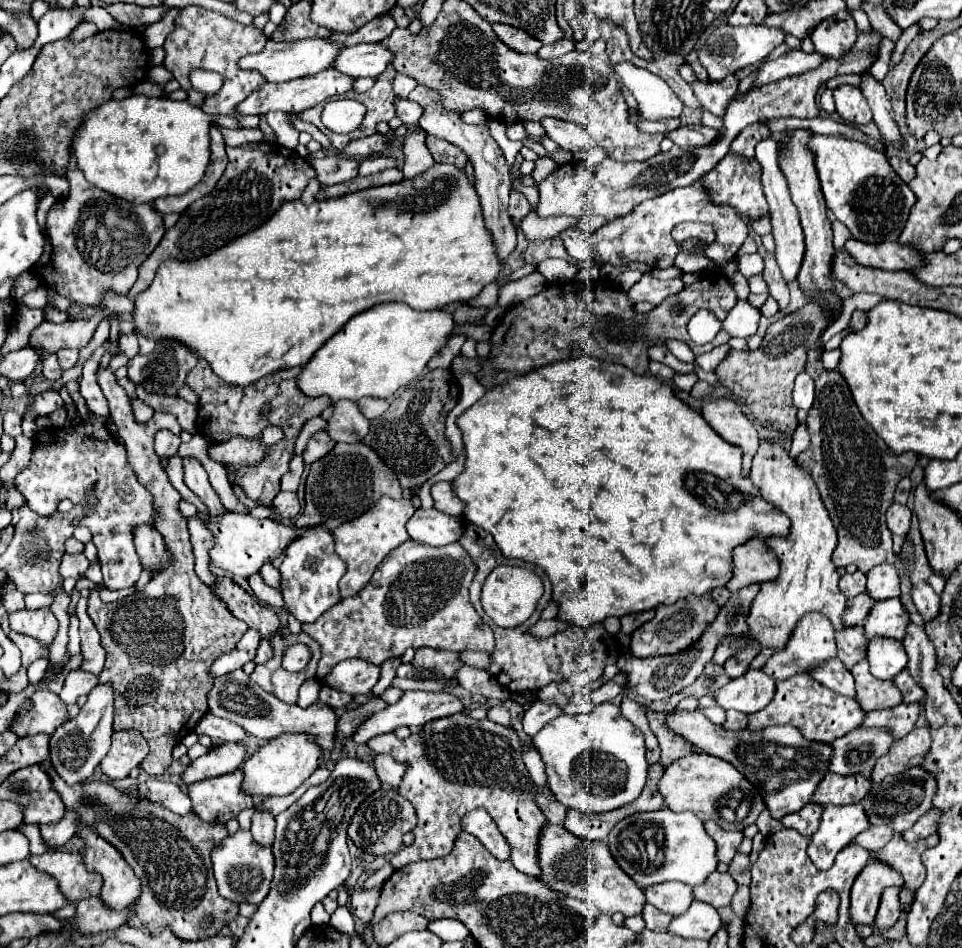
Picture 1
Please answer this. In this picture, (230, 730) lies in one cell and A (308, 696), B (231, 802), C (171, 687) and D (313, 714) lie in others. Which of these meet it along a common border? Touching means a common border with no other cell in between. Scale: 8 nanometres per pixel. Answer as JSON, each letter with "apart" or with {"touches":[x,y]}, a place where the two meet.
{"A":"apart","B":"apart","C":{"touches":[200,719]},"D":{"touches":[230,721]}}

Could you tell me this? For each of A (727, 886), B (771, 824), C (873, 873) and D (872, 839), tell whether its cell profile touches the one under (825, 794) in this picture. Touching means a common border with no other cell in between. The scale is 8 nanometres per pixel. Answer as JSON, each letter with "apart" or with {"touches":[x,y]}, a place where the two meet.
{"A":"apart","B":"apart","C":"apart","D":"apart"}

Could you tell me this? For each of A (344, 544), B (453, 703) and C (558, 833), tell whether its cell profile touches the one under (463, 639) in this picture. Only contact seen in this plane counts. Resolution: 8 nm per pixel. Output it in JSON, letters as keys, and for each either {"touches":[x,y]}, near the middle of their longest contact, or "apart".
{"A":{"touches":[373,571]},"B":"apart","C":"apart"}

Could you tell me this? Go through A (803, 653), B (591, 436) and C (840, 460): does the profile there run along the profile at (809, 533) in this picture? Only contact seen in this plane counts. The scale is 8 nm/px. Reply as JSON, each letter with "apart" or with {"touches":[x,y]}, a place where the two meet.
{"A":{"touches":[800,621]},"B":{"touches":[773,508]},"C":{"touches":[825,508]}}

